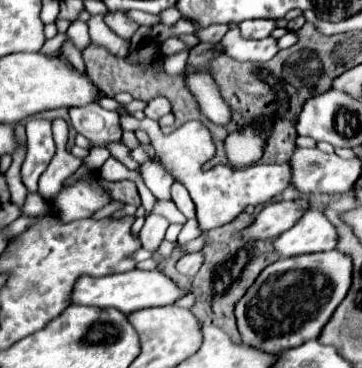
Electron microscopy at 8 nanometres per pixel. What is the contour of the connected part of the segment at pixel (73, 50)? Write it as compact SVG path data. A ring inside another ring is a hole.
M64 42L59 49L60 55L66 55L72 65L81 72L86 73L86 67L82 60L81 52L72 42Z

